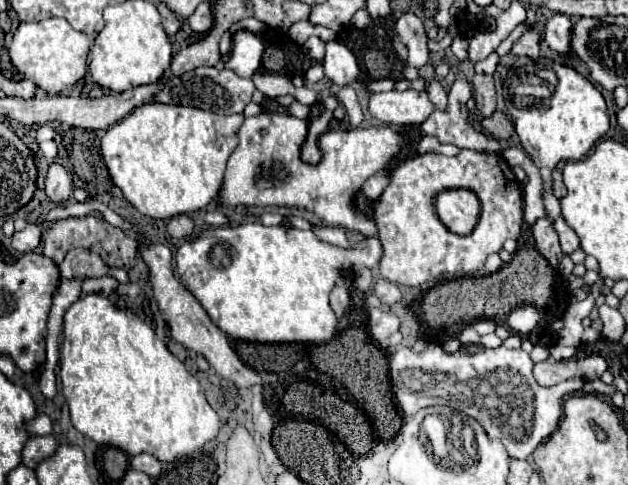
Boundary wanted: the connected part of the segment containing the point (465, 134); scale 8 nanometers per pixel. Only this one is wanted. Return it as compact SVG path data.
M458 79L450 93L448 93L448 109L446 111L435 110L429 118L416 129L412 129L414 135L434 135L442 143L452 143L460 149L478 149L488 153L502 153L502 147L498 141L488 141L484 135L478 135L474 127L466 123L466 101L472 97L472 85L466 79Z

